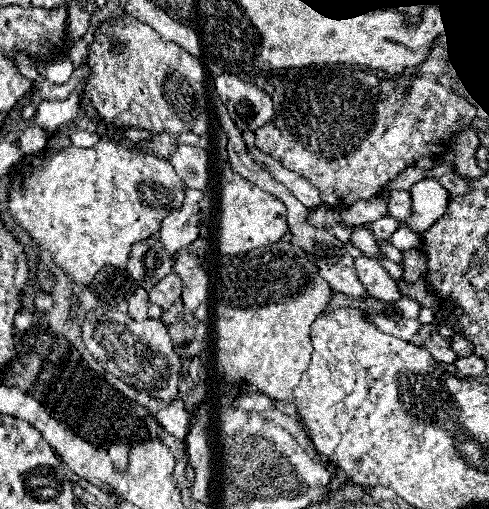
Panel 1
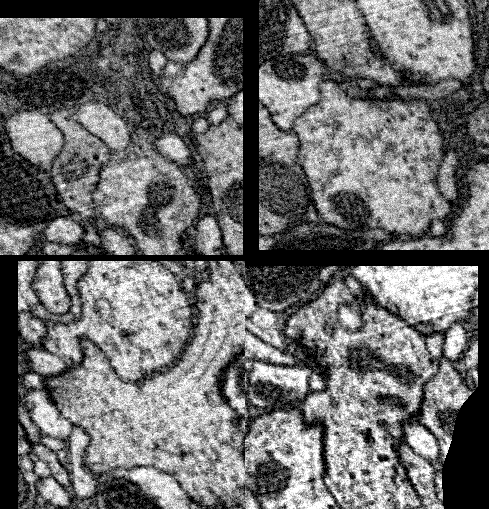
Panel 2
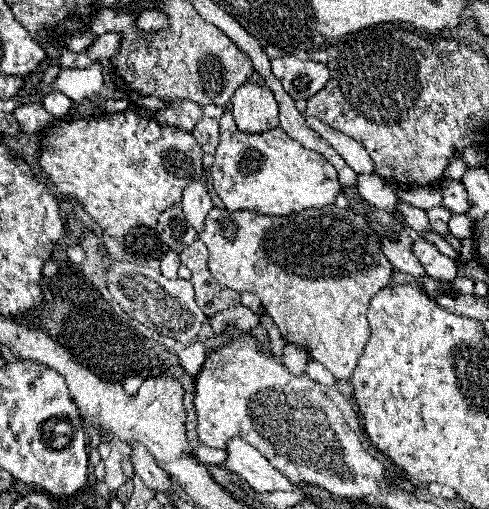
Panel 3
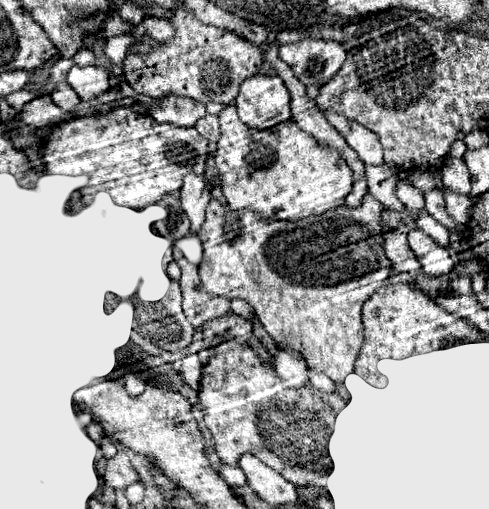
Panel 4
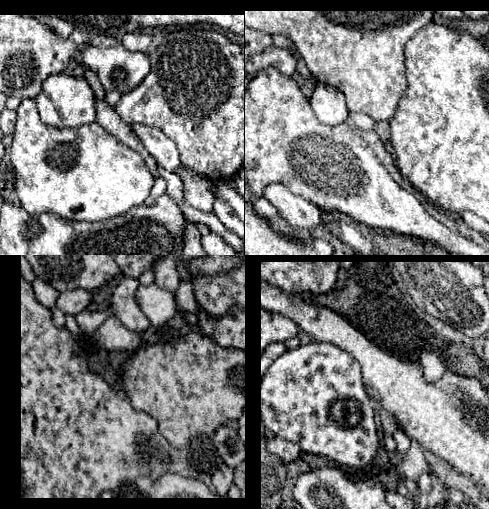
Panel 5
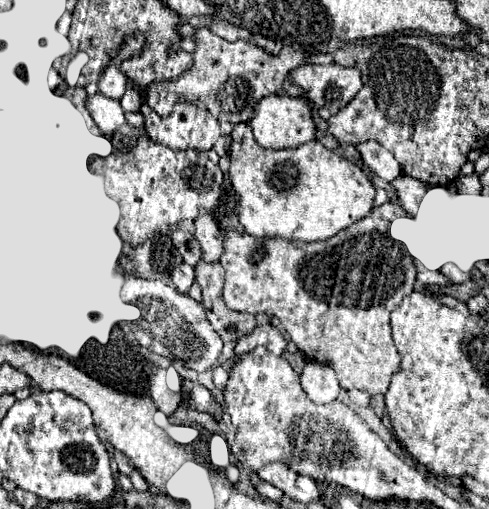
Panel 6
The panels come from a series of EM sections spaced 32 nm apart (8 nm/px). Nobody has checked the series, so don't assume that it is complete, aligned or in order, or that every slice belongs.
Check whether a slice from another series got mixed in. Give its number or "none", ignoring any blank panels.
2

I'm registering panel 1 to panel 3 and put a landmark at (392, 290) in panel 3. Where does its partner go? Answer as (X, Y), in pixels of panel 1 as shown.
(333, 312)

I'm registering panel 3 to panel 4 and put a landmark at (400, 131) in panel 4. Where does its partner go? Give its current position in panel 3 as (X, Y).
(390, 144)

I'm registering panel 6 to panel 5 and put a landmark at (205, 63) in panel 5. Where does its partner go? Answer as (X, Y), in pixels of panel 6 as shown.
(415, 72)

